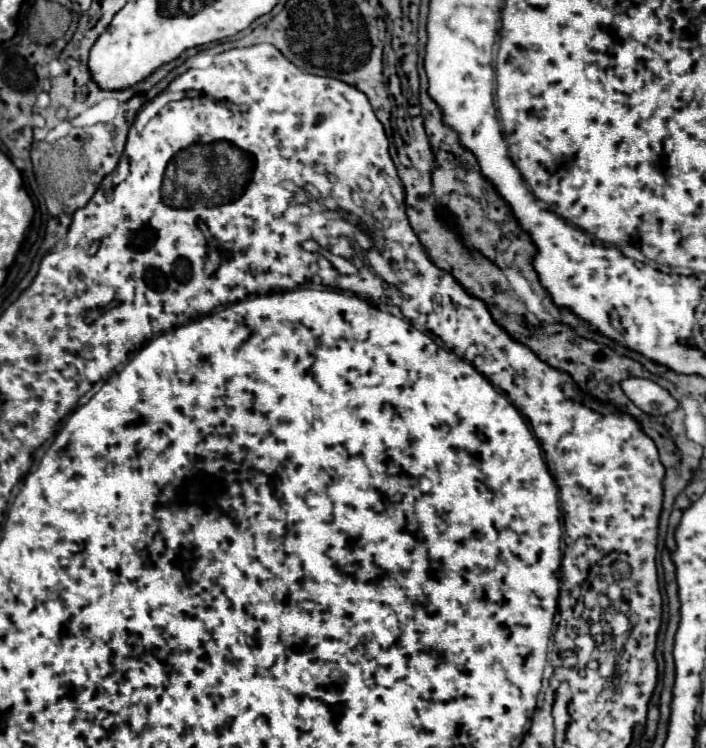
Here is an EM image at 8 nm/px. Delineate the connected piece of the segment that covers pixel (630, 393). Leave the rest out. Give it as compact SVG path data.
M626 378L620 382L620 386L624 394L646 414L658 416L658 414L668 414L678 408L678 402L672 398L672 394L652 380Z

